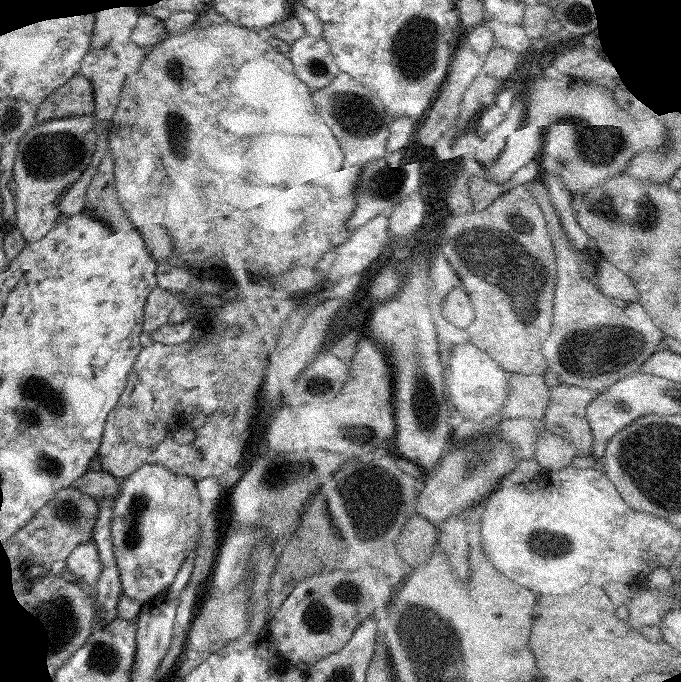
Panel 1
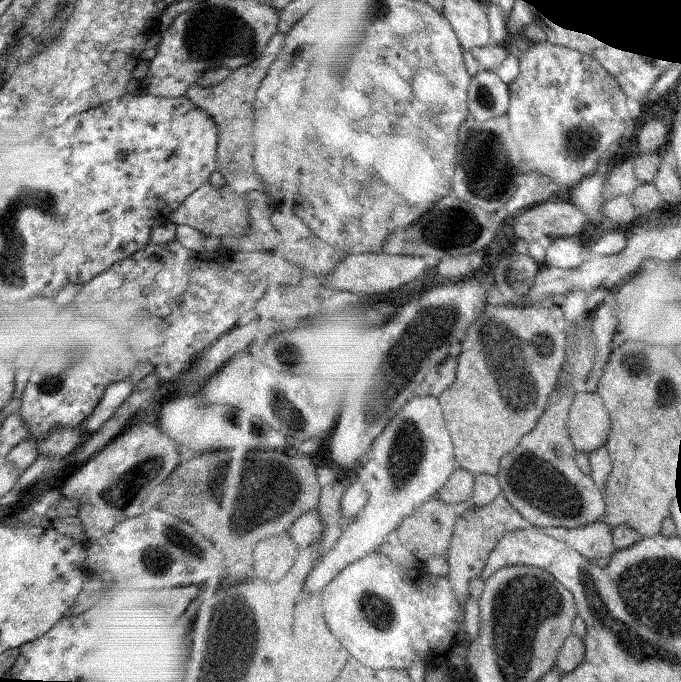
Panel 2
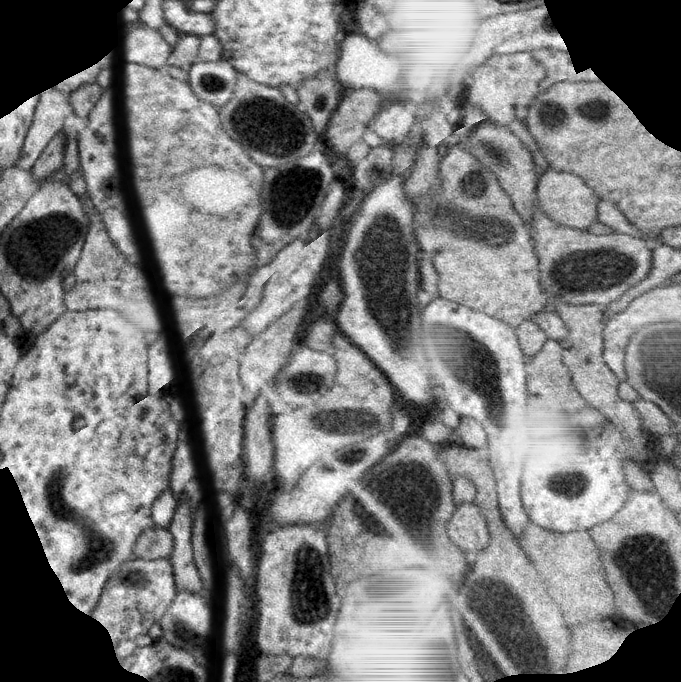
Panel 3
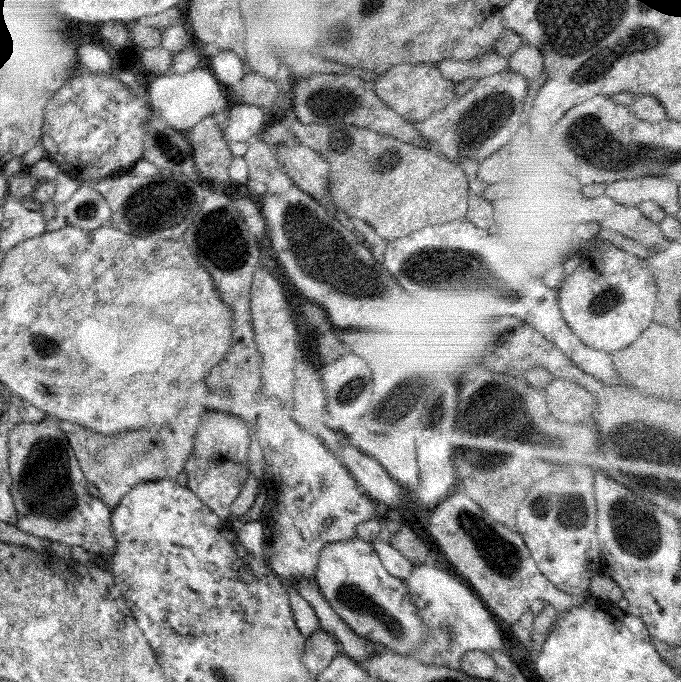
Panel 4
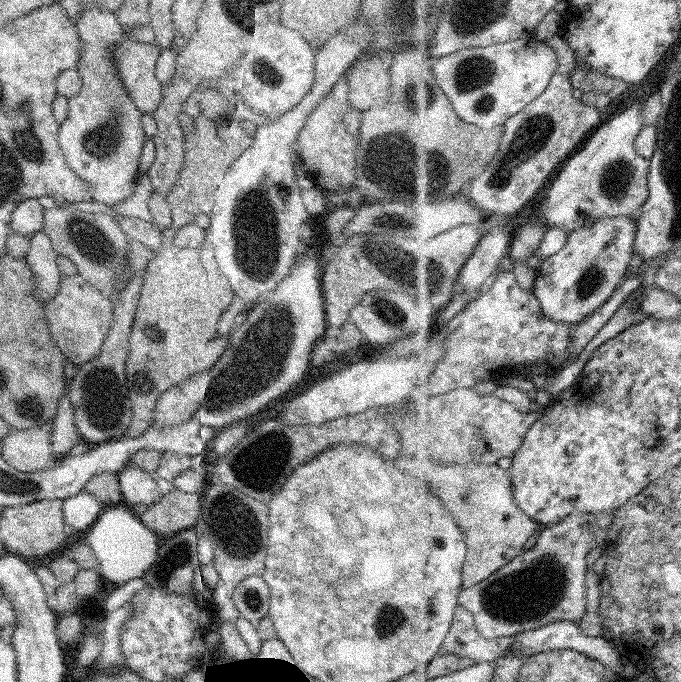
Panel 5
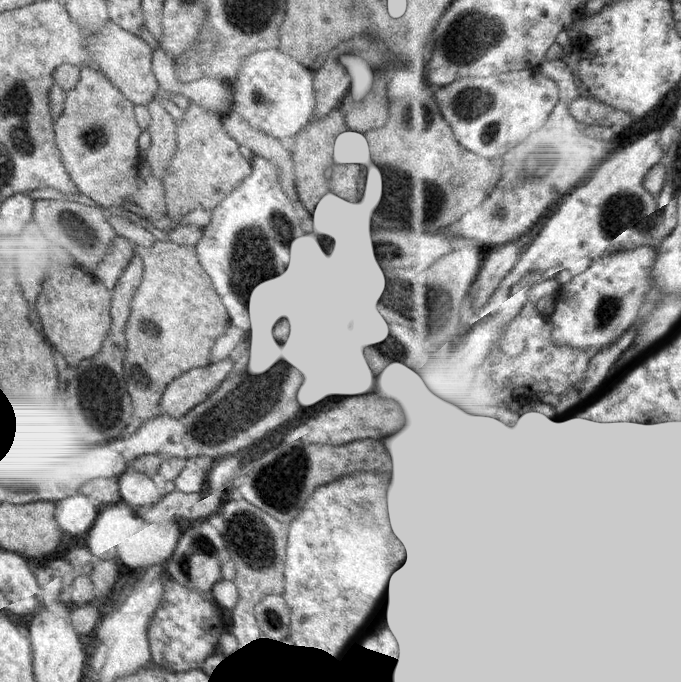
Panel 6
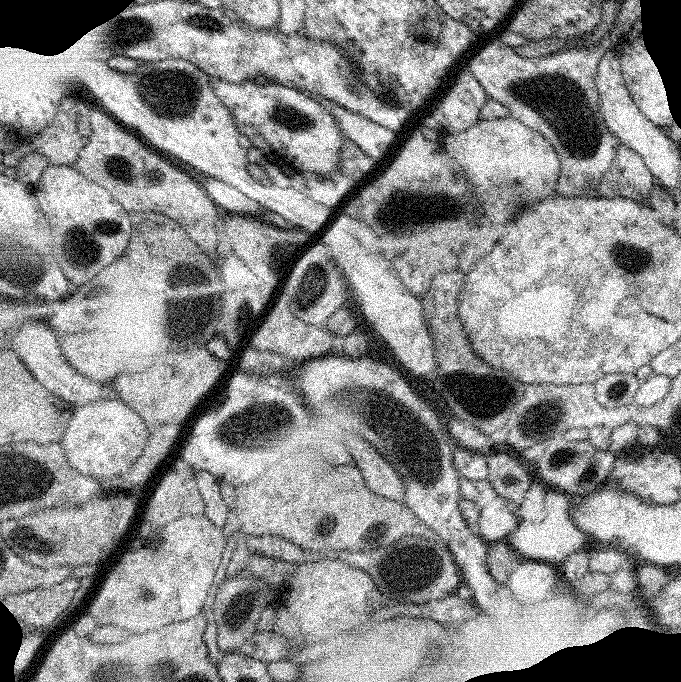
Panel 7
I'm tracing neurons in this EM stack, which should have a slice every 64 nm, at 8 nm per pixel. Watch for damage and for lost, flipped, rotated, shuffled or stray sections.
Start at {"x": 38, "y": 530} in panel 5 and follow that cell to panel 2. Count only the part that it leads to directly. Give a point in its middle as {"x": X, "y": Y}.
{"x": 664, "y": 242}

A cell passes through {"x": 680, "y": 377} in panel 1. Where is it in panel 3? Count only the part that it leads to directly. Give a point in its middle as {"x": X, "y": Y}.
{"x": 666, "y": 261}

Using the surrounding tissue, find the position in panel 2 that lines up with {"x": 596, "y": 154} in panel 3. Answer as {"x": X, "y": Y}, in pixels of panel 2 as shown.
{"x": 640, "y": 417}

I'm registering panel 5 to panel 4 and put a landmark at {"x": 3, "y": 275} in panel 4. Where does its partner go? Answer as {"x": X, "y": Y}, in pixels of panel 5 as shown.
{"x": 327, "y": 671}

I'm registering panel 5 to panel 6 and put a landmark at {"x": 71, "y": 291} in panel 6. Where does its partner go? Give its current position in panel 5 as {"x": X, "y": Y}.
{"x": 77, "y": 295}

